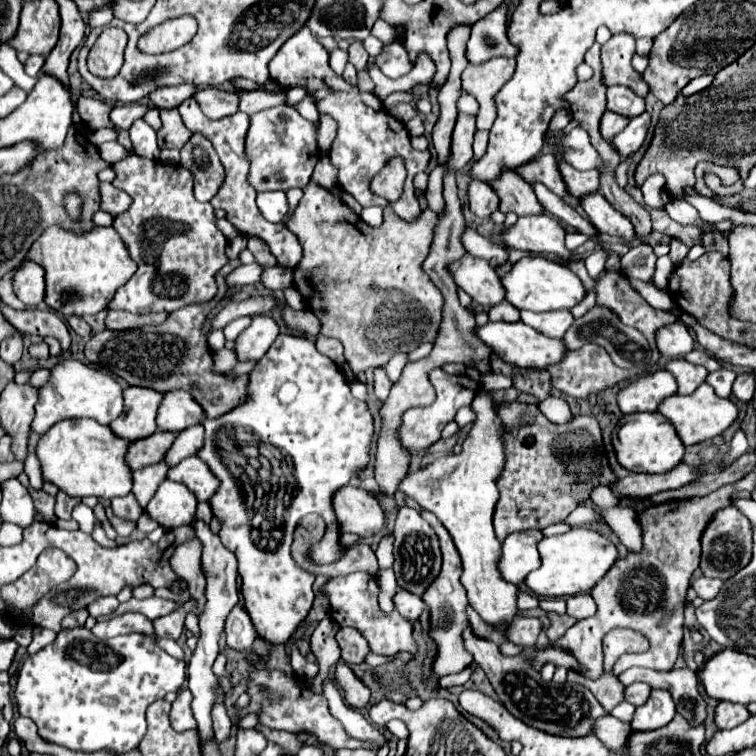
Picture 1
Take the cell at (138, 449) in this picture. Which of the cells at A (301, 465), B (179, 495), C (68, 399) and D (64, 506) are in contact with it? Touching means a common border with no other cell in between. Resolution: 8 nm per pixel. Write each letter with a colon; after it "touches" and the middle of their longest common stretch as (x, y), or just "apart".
A: apart
B: apart
C: apart
D: apart

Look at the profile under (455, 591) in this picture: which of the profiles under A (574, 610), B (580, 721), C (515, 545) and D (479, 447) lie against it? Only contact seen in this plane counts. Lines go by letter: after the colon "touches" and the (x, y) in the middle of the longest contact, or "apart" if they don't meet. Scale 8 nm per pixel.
A: apart
B: touches (464, 644)
C: apart
D: touches (456, 550)

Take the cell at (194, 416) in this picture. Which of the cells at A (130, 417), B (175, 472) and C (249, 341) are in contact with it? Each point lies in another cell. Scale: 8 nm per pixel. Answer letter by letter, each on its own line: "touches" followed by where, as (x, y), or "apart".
A: touches (156, 412)
B: apart
C: apart

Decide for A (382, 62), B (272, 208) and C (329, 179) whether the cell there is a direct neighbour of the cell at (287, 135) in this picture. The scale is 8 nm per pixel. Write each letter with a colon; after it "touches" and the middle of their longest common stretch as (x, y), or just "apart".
A: apart
B: touches (272, 190)
C: touches (314, 167)

